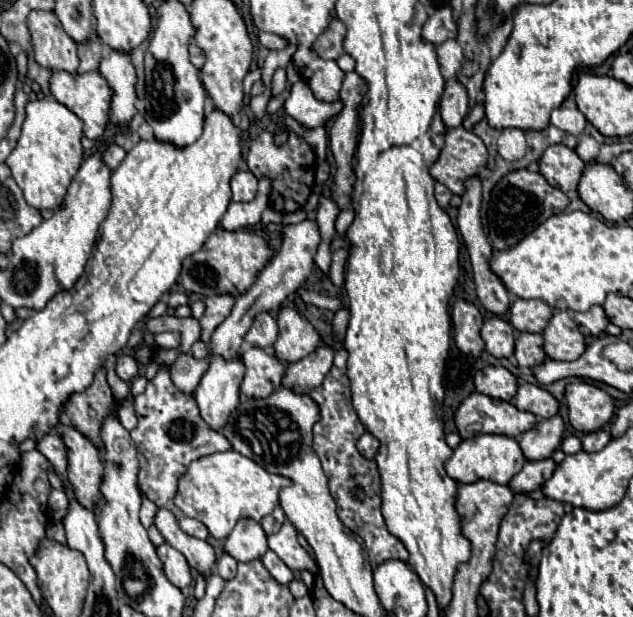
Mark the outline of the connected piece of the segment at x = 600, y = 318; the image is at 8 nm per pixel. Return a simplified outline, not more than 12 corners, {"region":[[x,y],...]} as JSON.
{"region":[[600,305],[572,313],[584,335],[602,335],[610,323]]}

